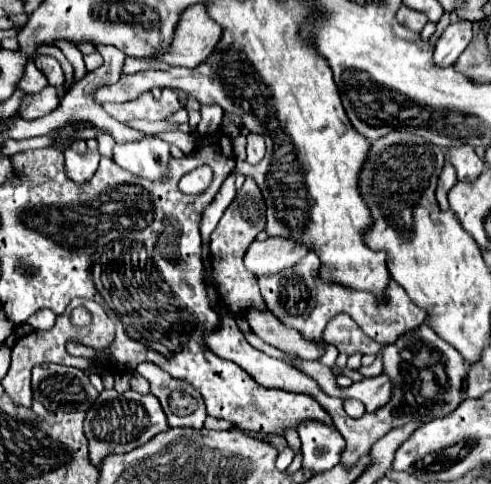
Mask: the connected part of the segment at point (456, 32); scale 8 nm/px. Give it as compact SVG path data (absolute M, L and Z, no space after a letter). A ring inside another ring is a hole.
M452 19L452 23L446 27L446 31L434 47L434 63L438 67L450 67L458 59L458 55L468 47L472 37L474 31L470 21Z

